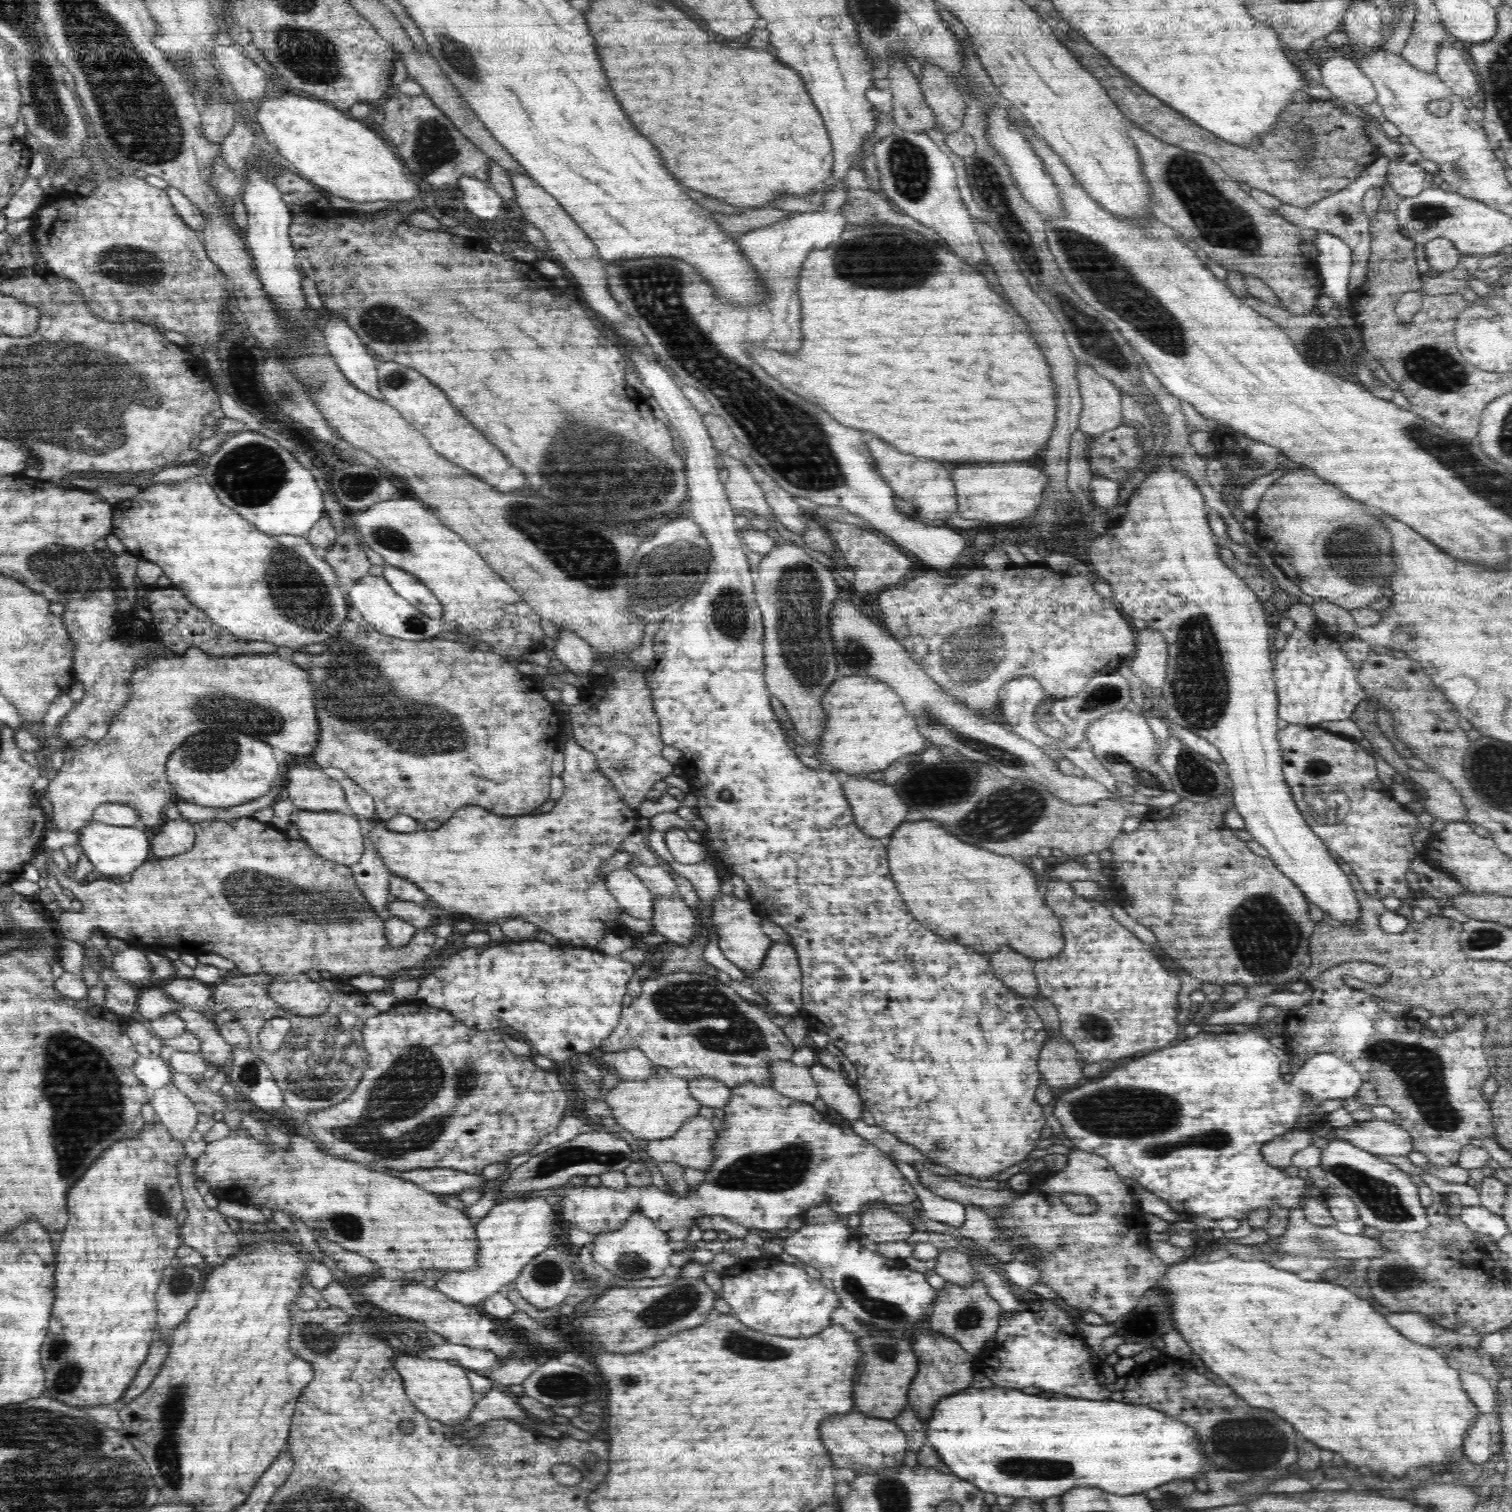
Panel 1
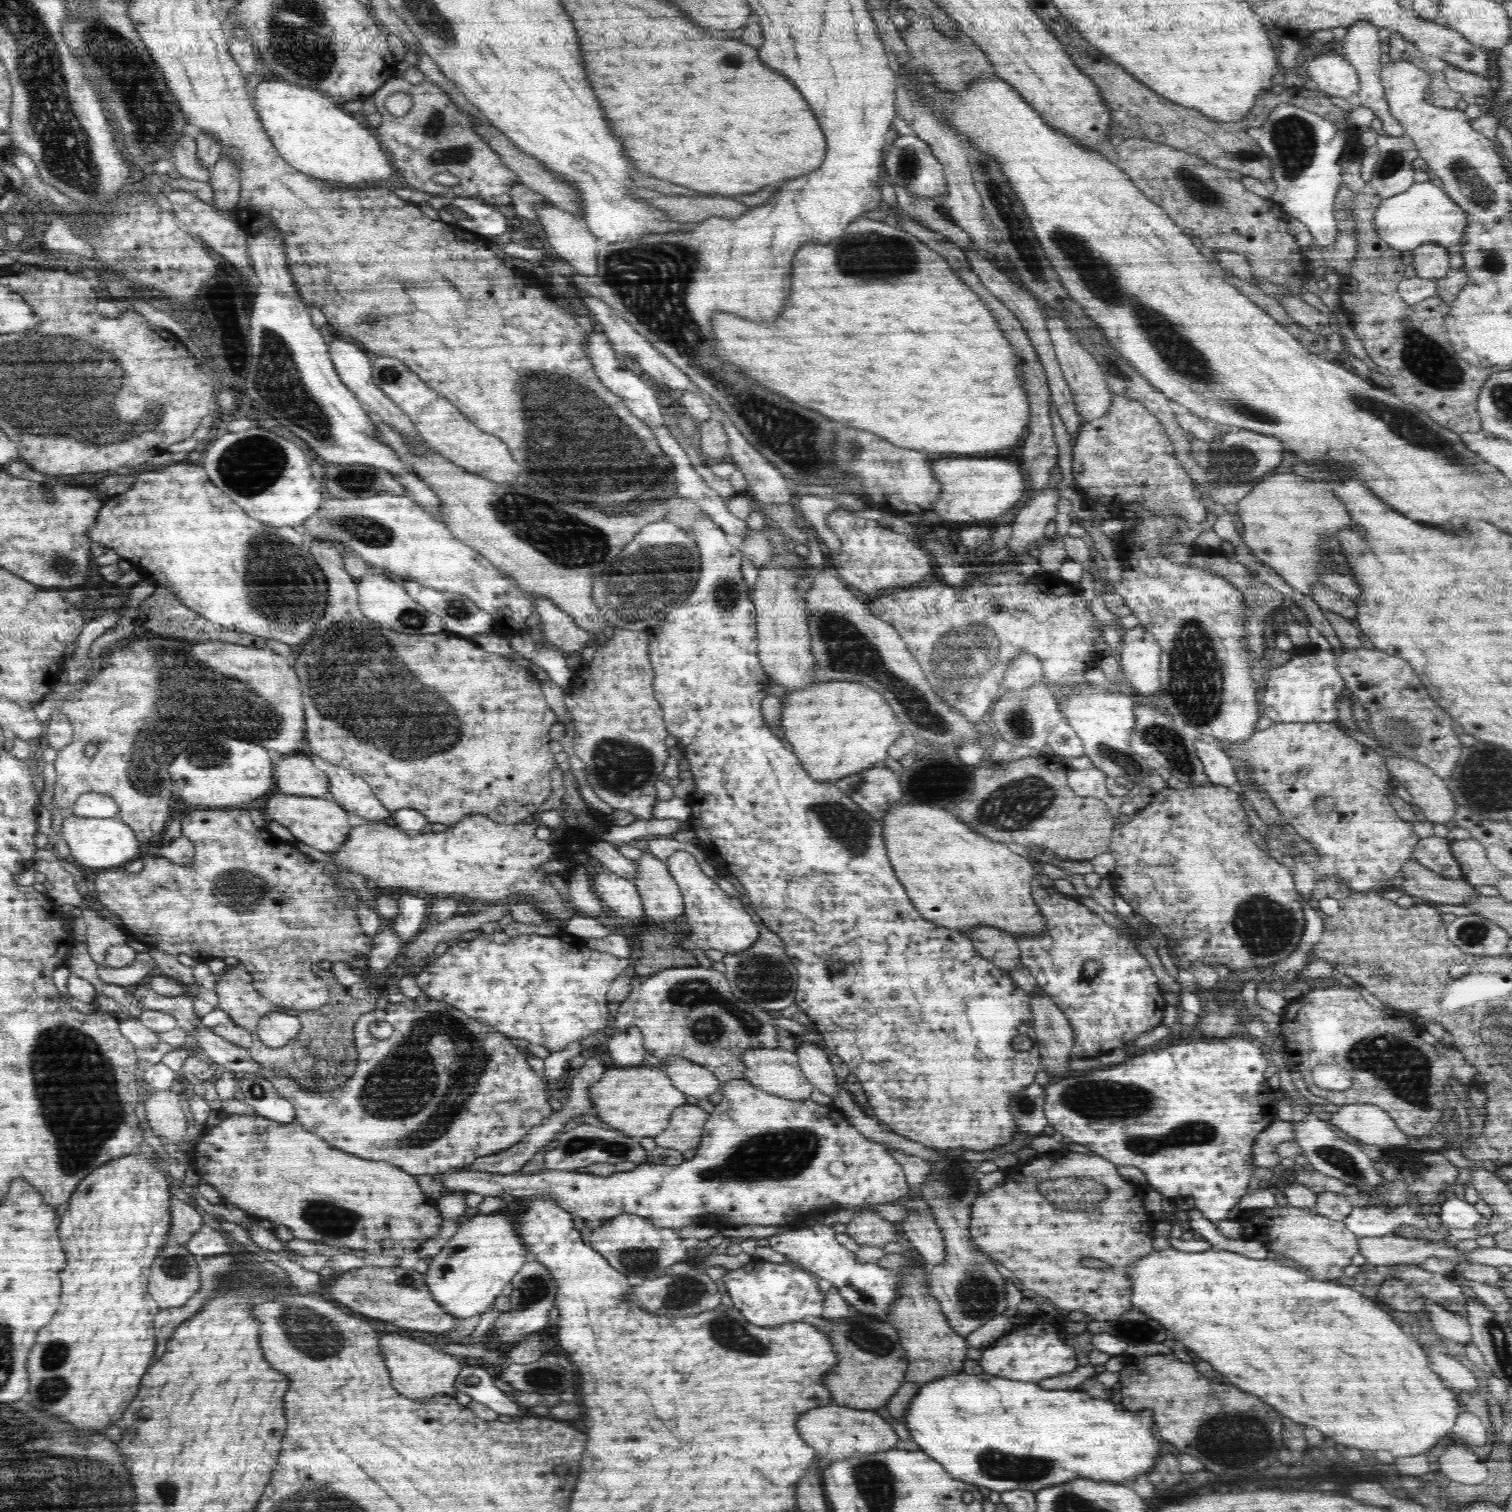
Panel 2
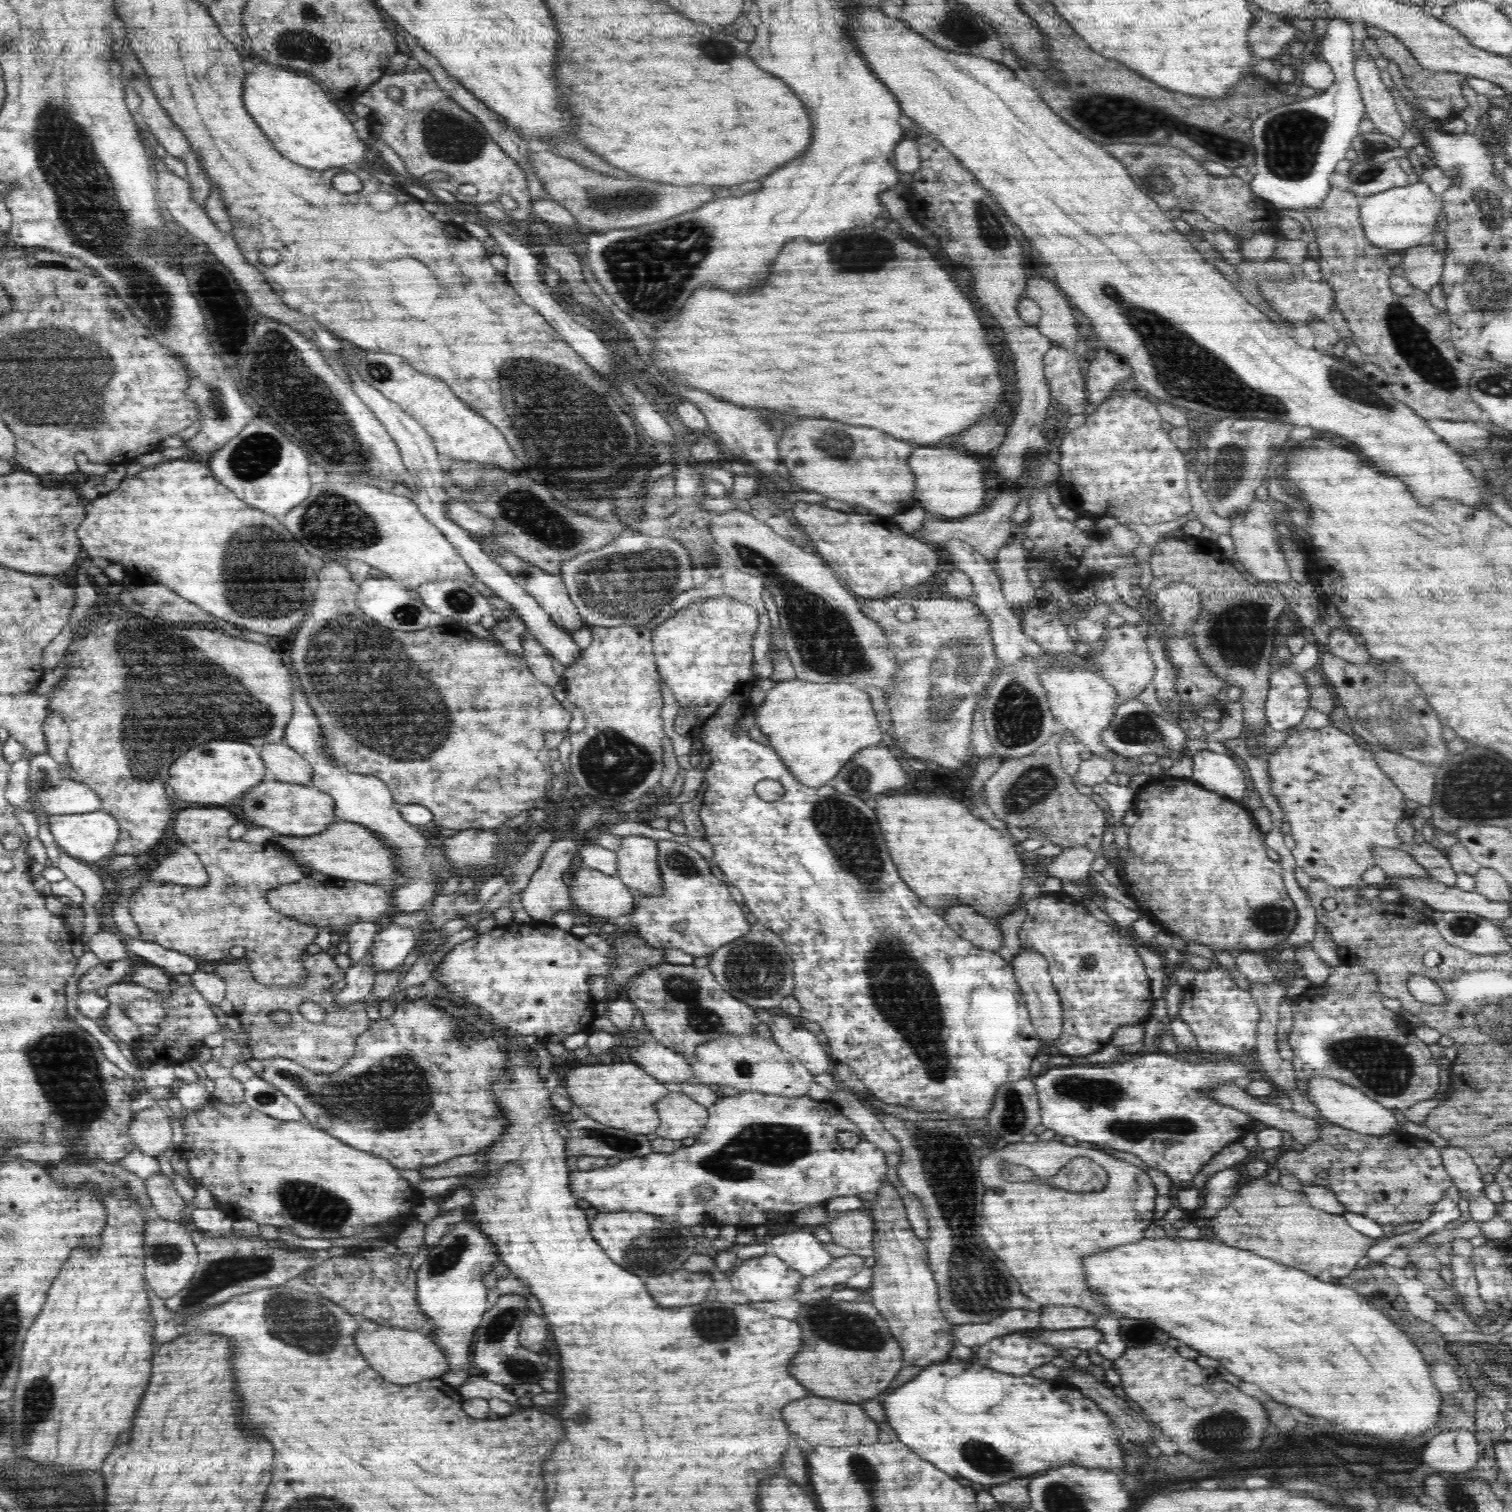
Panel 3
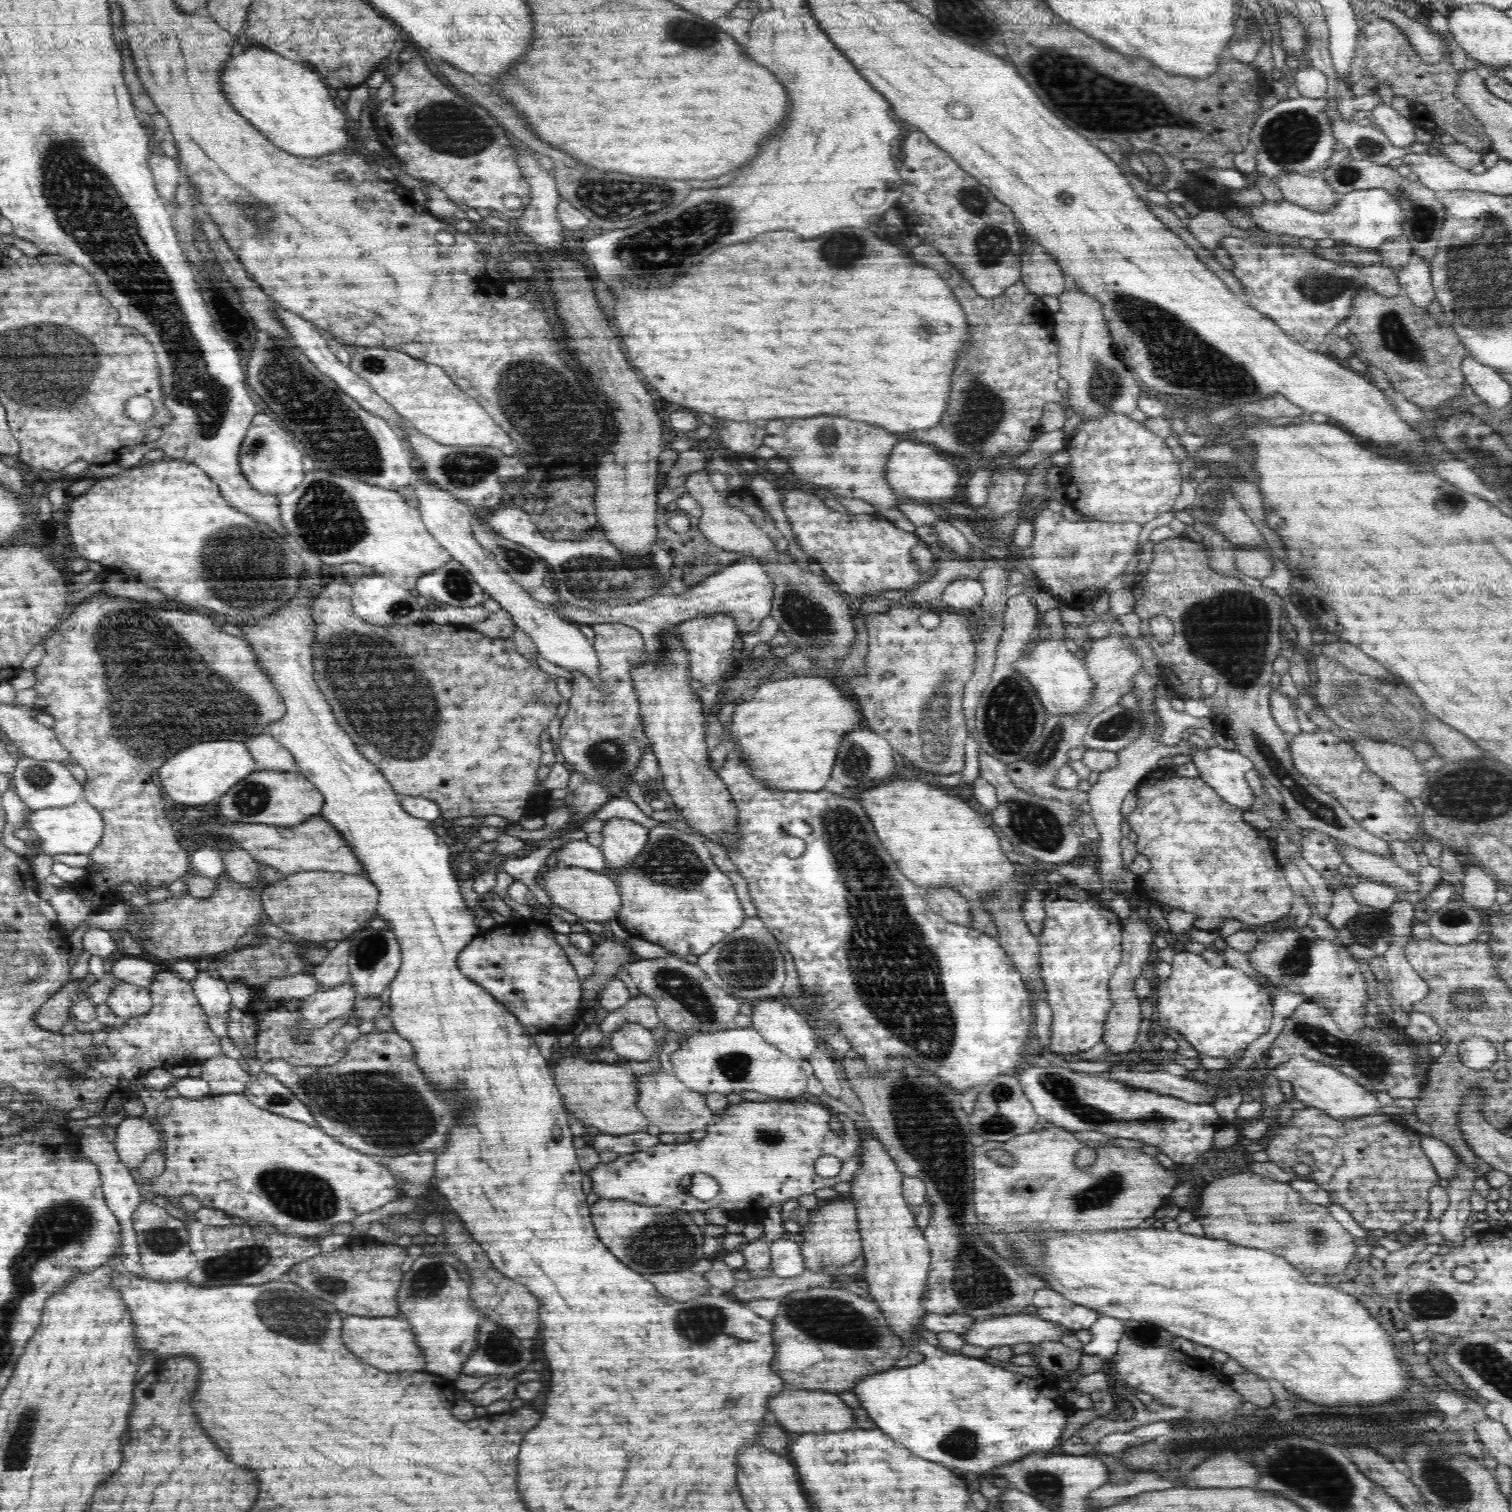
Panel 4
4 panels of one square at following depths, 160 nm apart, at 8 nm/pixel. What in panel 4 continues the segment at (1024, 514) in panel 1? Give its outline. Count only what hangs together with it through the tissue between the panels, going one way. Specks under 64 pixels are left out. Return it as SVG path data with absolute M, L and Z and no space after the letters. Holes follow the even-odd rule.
M910 440L897 442L889 452L889 458L885 460L883 467L883 476L888 481L889 488L892 488L896 495L920 504L940 504L944 500L960 499L964 494L960 486L960 474L962 472L956 464L948 462L944 455L938 454L936 448Z

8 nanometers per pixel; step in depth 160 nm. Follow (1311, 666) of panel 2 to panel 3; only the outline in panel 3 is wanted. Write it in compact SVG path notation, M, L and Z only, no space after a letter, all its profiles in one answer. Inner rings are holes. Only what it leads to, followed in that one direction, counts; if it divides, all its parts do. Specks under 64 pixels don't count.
M1277 663L1266 699L1268 725L1274 731L1294 728L1302 722L1311 708L1304 673L1295 672L1289 663Z

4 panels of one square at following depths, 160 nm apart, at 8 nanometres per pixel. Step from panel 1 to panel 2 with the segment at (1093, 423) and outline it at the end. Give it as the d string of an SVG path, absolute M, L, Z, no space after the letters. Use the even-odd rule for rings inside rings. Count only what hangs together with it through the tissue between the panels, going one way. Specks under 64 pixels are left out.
M1046 310L1046 315L1050 340L1054 346L1063 377L1066 379L1071 393L1074 396L1077 413L1081 416L1084 423L1090 422L1091 419L1100 418L1101 415L1107 413L1113 393L1104 380L1101 367L1092 359L1092 355L1086 352L1084 346L1080 346L1080 343L1073 337L1073 334L1069 333L1061 318L1051 315L1049 310Z

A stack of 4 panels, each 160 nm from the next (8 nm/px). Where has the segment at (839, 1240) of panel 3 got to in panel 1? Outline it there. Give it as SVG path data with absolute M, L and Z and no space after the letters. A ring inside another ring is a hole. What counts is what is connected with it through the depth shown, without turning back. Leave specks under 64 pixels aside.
M888 1208L867 1209L860 1216L862 1234L877 1244L906 1241L915 1231L910 1221Z

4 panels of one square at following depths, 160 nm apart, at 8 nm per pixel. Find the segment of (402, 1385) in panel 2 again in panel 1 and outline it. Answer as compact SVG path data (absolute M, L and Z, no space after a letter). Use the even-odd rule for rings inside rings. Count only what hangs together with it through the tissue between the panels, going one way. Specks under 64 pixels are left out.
M399 1350L394 1358L395 1369L400 1373L401 1384L412 1404L430 1419L439 1419L446 1426L461 1426L465 1431L470 1412L478 1396L472 1391L467 1371L459 1364L447 1359L410 1355L407 1350Z

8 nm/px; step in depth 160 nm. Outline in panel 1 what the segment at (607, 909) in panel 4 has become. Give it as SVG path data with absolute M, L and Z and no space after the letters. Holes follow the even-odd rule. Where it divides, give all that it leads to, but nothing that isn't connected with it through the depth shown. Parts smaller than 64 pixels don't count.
M624 867L611 871L605 876L605 888L630 916L651 922L653 892L632 869Z

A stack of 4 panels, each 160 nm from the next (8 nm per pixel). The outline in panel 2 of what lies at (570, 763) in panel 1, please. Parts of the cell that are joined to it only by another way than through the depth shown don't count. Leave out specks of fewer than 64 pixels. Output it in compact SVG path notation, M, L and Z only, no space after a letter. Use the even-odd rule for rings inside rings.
M567 771L562 772L562 775L560 811L562 816L566 816L566 810L573 810L578 819L574 827L566 823L562 836L552 835L550 840L544 842L536 838L536 830L541 824L502 825L479 815L462 818L460 824L450 825L446 832L431 831L427 834L412 834L393 824L370 822L350 828L344 844L334 850L336 864L342 868L342 872L349 870L349 873L358 874L364 880L374 880L385 892L408 888L421 895L438 898L452 896L467 903L477 900L475 902L496 904L506 898L526 898L536 902L535 906L546 920L559 920L562 927L570 918L578 916L580 909L552 886L550 874L544 874L540 866L566 854L564 846L569 842L578 843L582 847L589 842L602 842L593 831L604 828L606 832L610 828L607 815L584 801L574 785L573 774Z

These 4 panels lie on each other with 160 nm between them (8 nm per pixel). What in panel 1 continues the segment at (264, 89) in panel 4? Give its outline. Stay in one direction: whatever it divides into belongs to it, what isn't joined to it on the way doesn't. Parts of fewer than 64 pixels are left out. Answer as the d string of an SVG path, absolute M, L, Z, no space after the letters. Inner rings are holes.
M286 94L282 98L272 98L262 102L262 106L255 106L255 113L263 132L271 144L271 148L277 151L279 157L290 162L297 173L310 182L328 190L330 194L338 198L346 198L358 204L370 204L370 202L412 202L418 200L420 188L416 181L406 176L403 162L384 141L380 133L371 130L362 121L350 117L346 112L322 102L322 100L310 100L294 94Z

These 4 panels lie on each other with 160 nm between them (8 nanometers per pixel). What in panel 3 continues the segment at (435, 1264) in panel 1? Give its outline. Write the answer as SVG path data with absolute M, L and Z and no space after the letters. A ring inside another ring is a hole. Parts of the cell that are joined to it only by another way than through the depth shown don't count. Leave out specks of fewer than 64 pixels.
M212 1099L211 1102L205 1103L204 1108L198 1110L196 1114L186 1114L184 1128L186 1128L186 1138L184 1138L184 1144L182 1144L182 1152L179 1152L180 1155L188 1161L188 1169L192 1172L192 1176L217 1198L218 1208L232 1219L250 1218L256 1222L256 1226L259 1224L272 1224L272 1226L282 1228L282 1231L288 1230L288 1232L294 1232L294 1235L303 1239L349 1238L355 1234L368 1232L370 1228L374 1228L374 1224L384 1224L384 1222L391 1222L394 1230L399 1230L406 1222L416 1219L412 1214L412 1210L415 1206L418 1206L418 1203L422 1199L422 1194L414 1189L406 1178L402 1178L399 1169L384 1158L346 1145L345 1142L329 1135L322 1129L317 1129L310 1125L306 1120L283 1121L272 1118L259 1110L254 1110L246 1102L226 1103L222 1100Z

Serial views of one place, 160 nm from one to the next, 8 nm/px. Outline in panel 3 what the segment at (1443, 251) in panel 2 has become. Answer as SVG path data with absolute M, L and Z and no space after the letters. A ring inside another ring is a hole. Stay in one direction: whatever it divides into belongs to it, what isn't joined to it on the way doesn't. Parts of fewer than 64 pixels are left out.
M1427 244L1406 249L1401 255L1404 272L1402 276L1414 285L1415 290L1428 293L1440 283L1444 268L1443 252Z

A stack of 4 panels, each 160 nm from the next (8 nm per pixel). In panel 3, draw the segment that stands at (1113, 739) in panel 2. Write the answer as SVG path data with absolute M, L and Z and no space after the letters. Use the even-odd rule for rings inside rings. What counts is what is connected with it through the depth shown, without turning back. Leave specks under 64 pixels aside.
M1050 668L1042 672L1042 686L1049 697L1048 703L1063 729L1070 731L1079 740L1081 748L1088 748L1092 755L1108 755L1115 760L1115 773L1124 775L1139 775L1142 772L1152 772L1154 768L1148 768L1135 758L1127 758L1108 749L1102 739L1103 731L1106 731L1113 722L1115 709L1118 707L1119 696L1114 687L1098 676L1098 672L1080 670L1080 668Z

